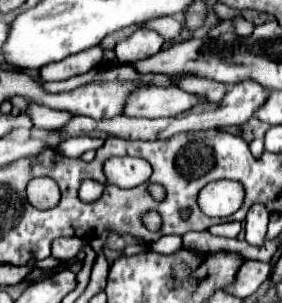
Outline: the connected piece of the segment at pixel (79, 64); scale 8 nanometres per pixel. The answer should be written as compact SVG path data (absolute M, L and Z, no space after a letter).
M96 46L92 50L84 50L82 54L74 54L62 62L54 62L54 64L46 64L40 68L40 78L44 82L50 80L68 80L72 76L80 76L88 70L92 70L94 66L98 66L98 62L102 60L102 50Z

